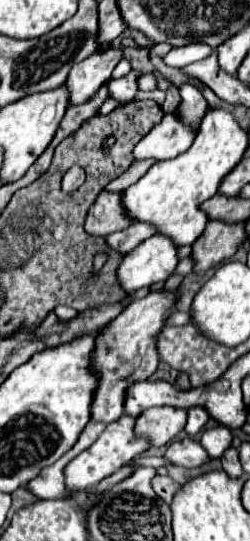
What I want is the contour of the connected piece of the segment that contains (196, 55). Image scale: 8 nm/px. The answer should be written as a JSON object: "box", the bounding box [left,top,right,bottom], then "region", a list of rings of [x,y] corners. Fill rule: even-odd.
{"box":[164,45,212,67],"region":[[[184,45],[184,47],[176,47],[172,53],[164,55],[164,63],[168,67],[184,67],[184,65],[190,65],[194,61],[200,61],[204,57],[208,57],[212,53],[212,47],[208,45]]]}

